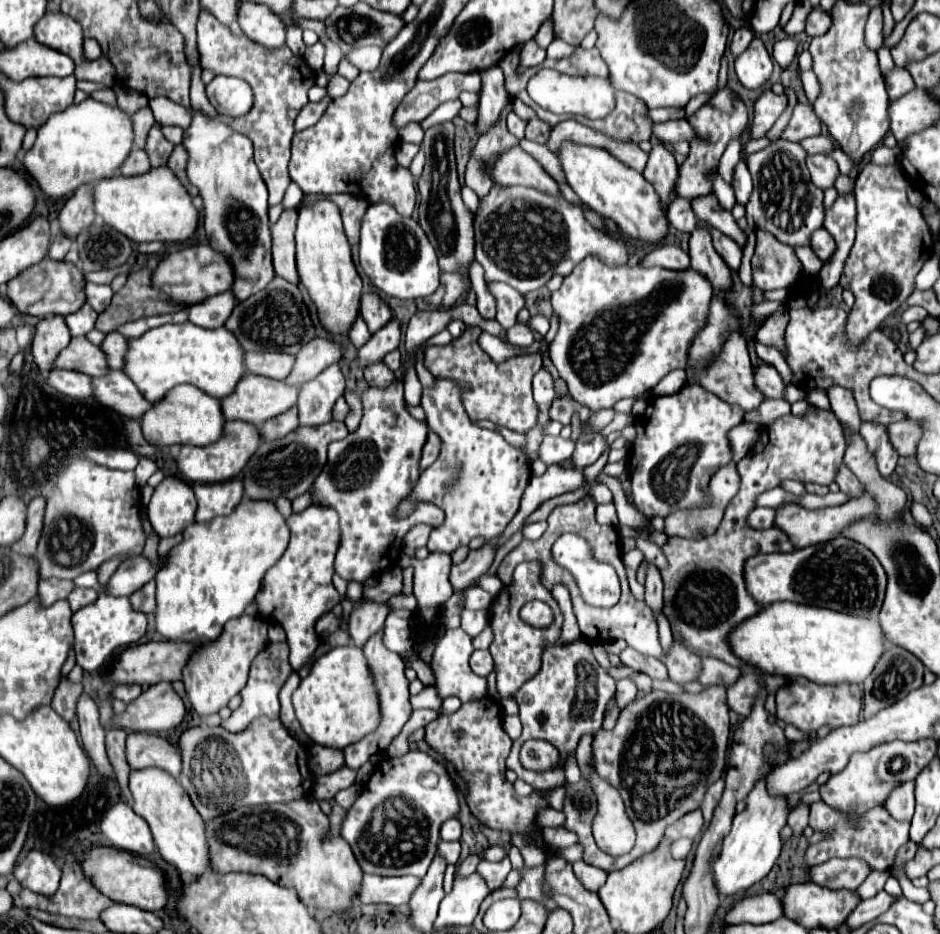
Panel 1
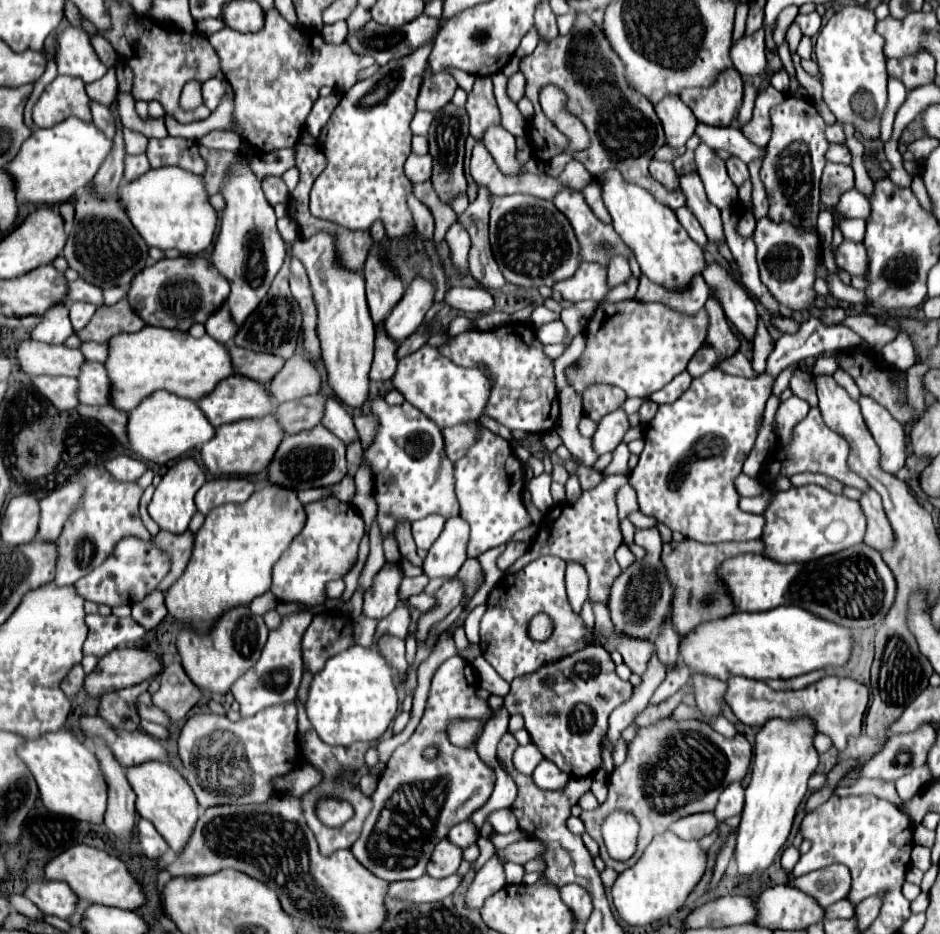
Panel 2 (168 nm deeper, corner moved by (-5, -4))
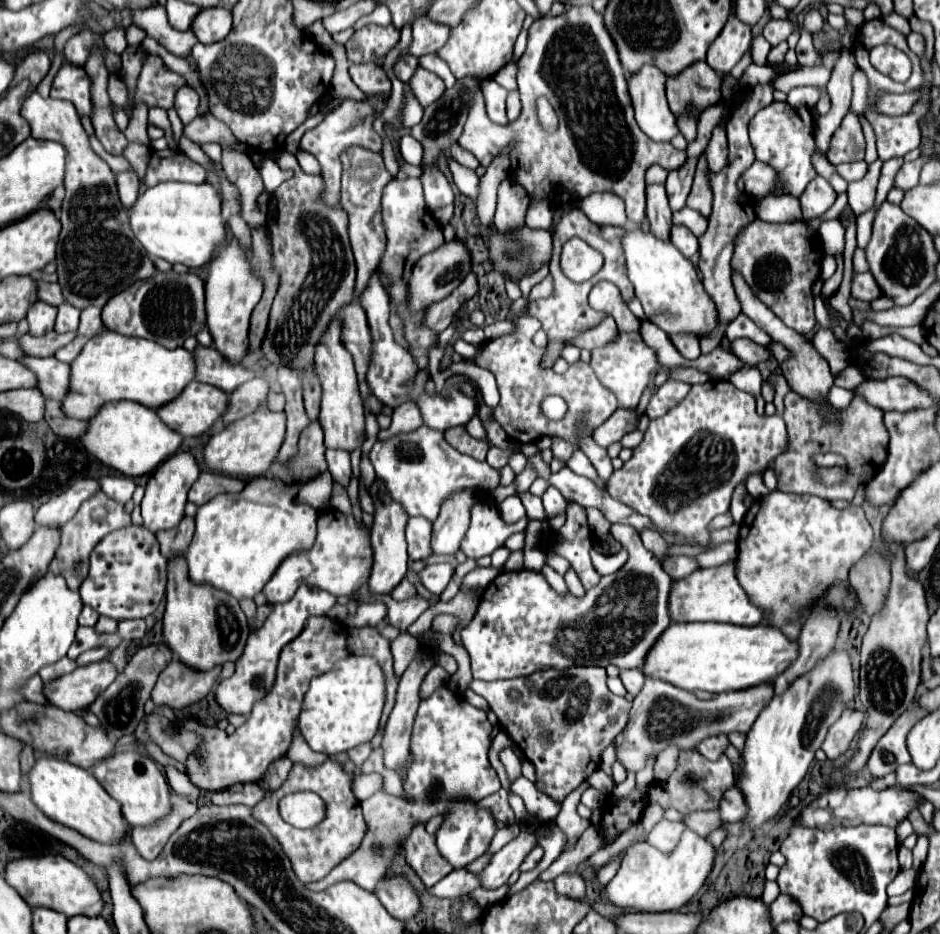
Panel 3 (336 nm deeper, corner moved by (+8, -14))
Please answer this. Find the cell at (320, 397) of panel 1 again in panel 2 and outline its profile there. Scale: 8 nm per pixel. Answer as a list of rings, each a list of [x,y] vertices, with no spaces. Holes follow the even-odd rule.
[[[328,396],[326,400],[326,414],[322,418],[322,424],[336,434],[344,444],[352,444],[358,440],[358,432],[354,428],[352,416],[344,410],[344,406],[336,400],[336,396]]]

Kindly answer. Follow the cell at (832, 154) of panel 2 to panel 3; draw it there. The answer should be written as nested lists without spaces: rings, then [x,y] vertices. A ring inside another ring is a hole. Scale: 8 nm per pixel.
[[[861,160],[861,162],[845,162],[845,164],[839,164],[839,166],[835,166],[837,168],[837,172],[839,172],[839,176],[841,178],[845,178],[847,182],[853,182],[853,180],[861,180],[863,176],[865,176],[865,162]]]

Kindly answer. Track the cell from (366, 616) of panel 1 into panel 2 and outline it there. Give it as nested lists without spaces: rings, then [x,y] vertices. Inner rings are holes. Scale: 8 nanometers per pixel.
[[[386,562],[382,570],[374,576],[370,590],[364,596],[364,616],[382,620],[386,618],[400,602],[398,588],[404,578],[400,562]]]

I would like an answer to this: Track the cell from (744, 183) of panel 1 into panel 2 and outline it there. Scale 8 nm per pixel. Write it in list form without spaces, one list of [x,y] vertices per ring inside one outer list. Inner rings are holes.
[[[732,156],[732,158],[726,160],[726,168],[728,168],[728,176],[730,176],[730,180],[732,180],[736,186],[740,186],[746,178],[750,178],[750,174],[748,174],[748,166],[746,166],[740,158],[736,158],[736,156]]]

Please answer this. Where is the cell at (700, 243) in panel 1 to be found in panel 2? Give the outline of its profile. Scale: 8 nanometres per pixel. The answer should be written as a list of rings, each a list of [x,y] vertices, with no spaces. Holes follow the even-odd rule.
[[[708,264],[702,276],[718,298],[718,302],[722,302],[724,314],[734,324],[738,334],[752,342],[758,326],[758,312],[748,292],[740,284],[736,284],[718,264]]]

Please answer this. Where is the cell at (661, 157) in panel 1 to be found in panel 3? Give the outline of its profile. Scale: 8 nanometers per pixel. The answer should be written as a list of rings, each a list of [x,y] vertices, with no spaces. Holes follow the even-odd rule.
[[[645,66],[629,78],[629,94],[639,128],[655,142],[671,142],[679,134],[677,118],[665,100],[665,76],[653,66]]]

